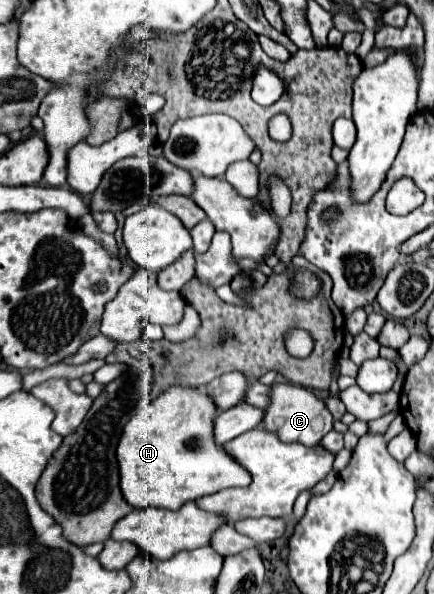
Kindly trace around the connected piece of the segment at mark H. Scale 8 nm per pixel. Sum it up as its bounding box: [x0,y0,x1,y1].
[117,386,251,510]

